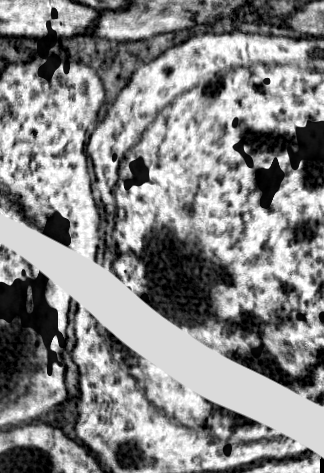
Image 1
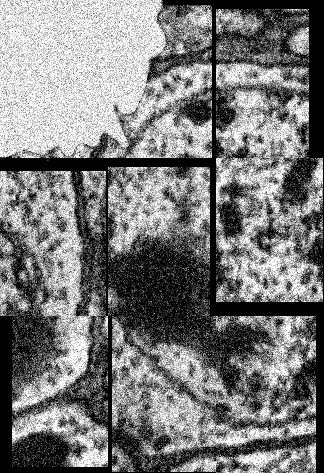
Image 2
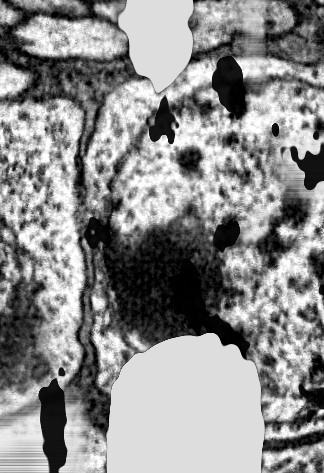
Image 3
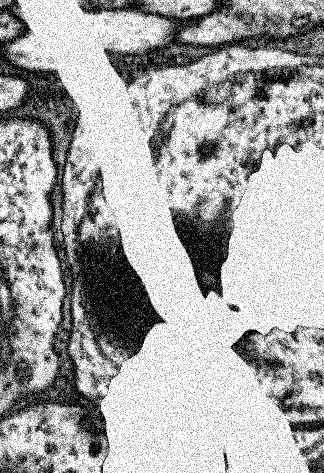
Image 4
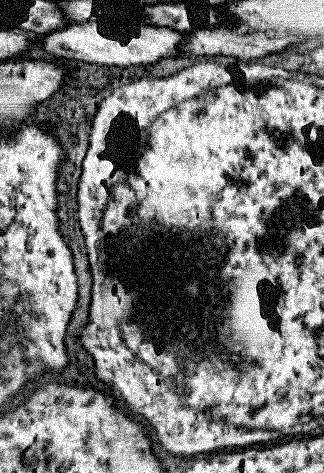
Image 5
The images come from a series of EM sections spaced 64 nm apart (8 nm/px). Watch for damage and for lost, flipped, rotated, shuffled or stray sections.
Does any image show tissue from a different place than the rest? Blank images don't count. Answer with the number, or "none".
none

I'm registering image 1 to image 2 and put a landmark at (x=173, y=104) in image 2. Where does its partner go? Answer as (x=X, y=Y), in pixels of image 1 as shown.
(x=190, y=82)

